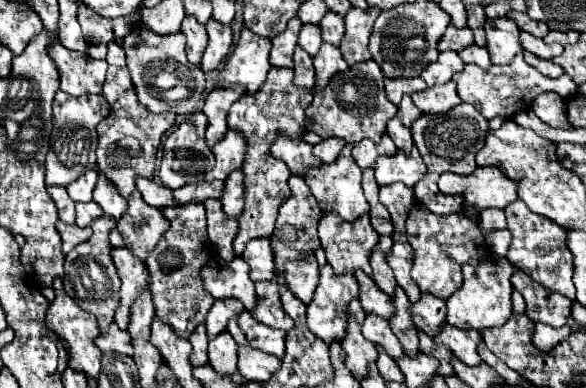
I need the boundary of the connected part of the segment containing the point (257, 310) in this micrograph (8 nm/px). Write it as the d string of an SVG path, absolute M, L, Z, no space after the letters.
M276 279L258 281L256 283L256 297L258 297L256 307L250 313L258 323L268 325L272 329L282 329L282 331L290 331L294 327L294 321L282 309Z

